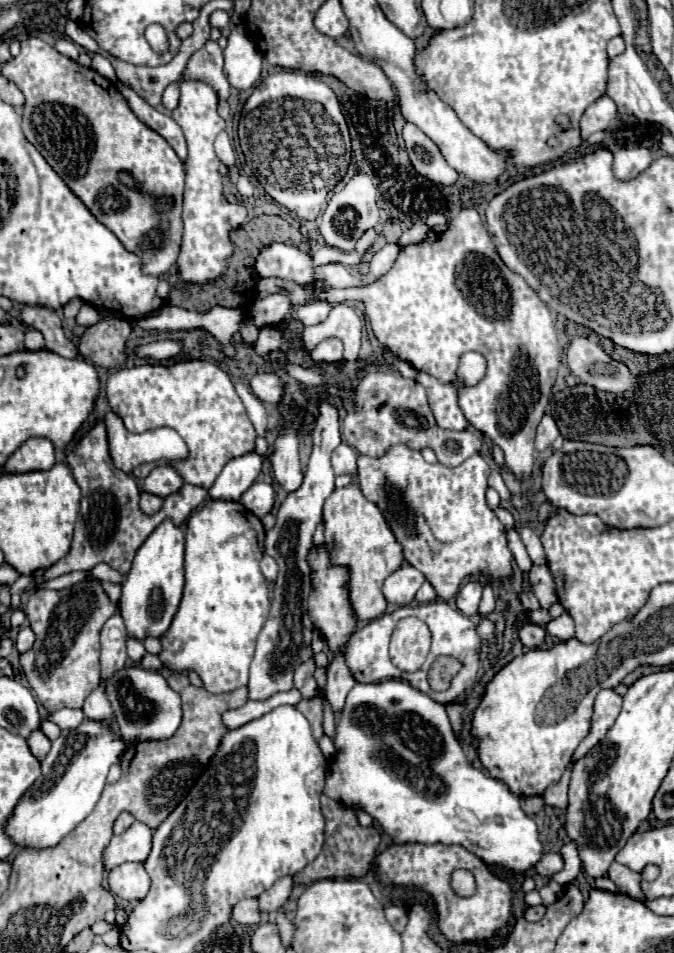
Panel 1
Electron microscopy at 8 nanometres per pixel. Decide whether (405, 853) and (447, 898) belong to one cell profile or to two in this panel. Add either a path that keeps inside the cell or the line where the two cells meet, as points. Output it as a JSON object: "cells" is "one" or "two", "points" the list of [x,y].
{"cells":"one","points":[[416,853],[424,864],[440,886]]}

